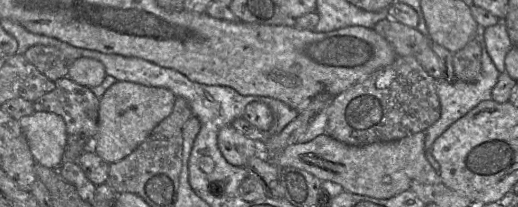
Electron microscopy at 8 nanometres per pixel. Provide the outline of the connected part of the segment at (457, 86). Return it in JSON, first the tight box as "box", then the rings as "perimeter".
{"box":[425,25,500,171],"perimeter":[[[478,25],[476,39],[481,49],[481,73],[478,79],[473,83],[467,83],[461,80],[447,81],[444,78],[435,81],[436,92],[440,101],[440,117],[430,127],[428,127],[425,133],[425,154],[426,158],[435,169],[439,171],[440,166],[437,160],[431,154],[431,148],[434,141],[456,120],[464,116],[471,109],[473,109],[480,102],[491,99],[491,92],[496,85],[500,72],[492,62],[490,58],[484,40],[485,28]]]}

